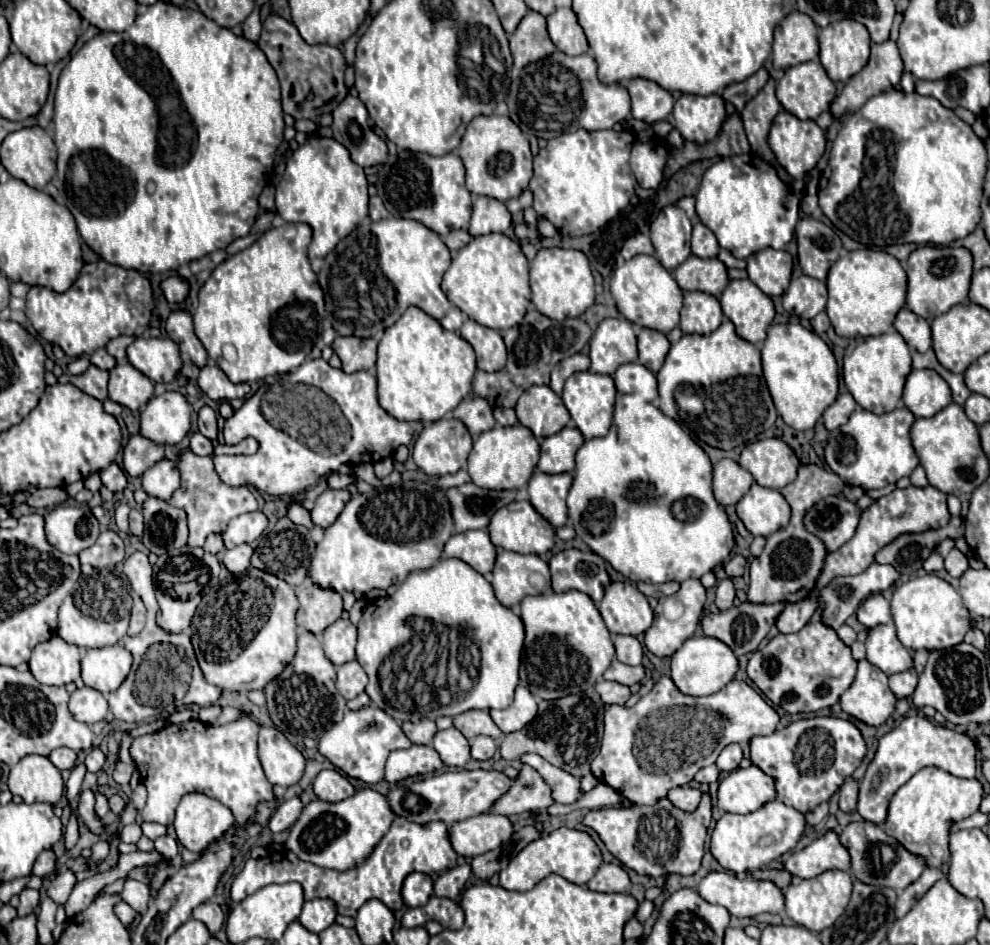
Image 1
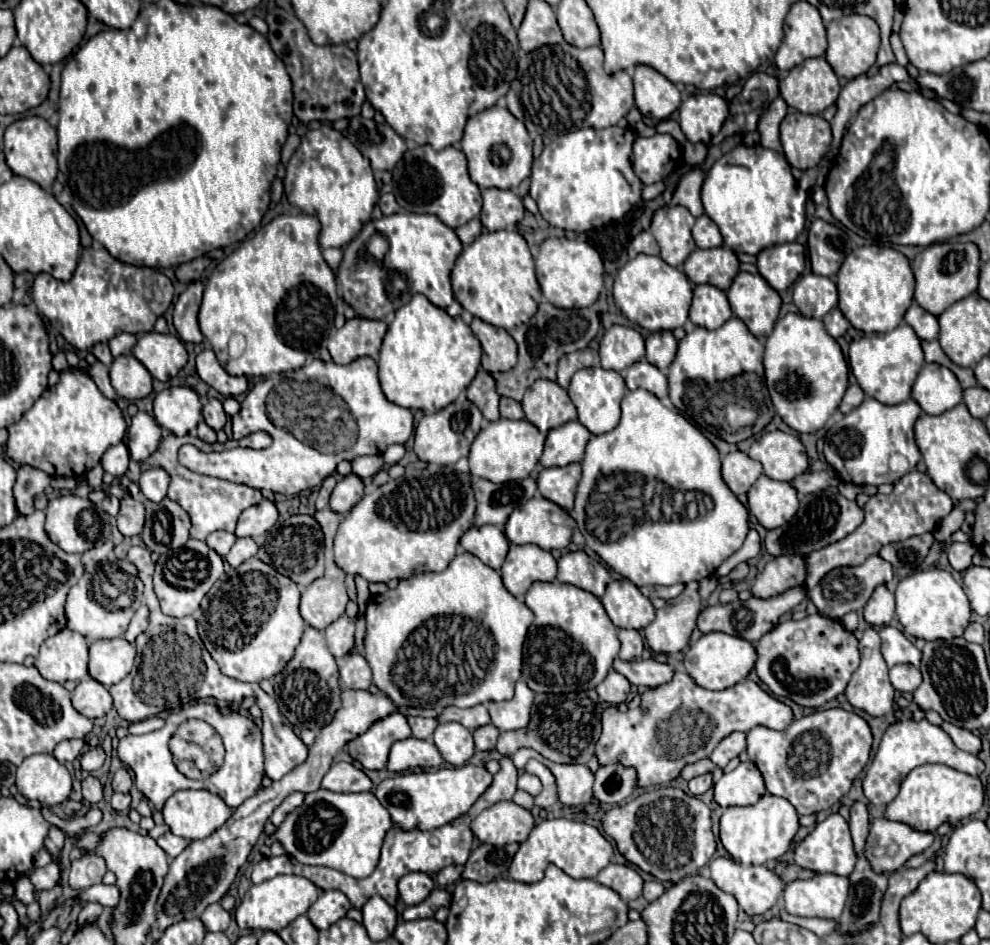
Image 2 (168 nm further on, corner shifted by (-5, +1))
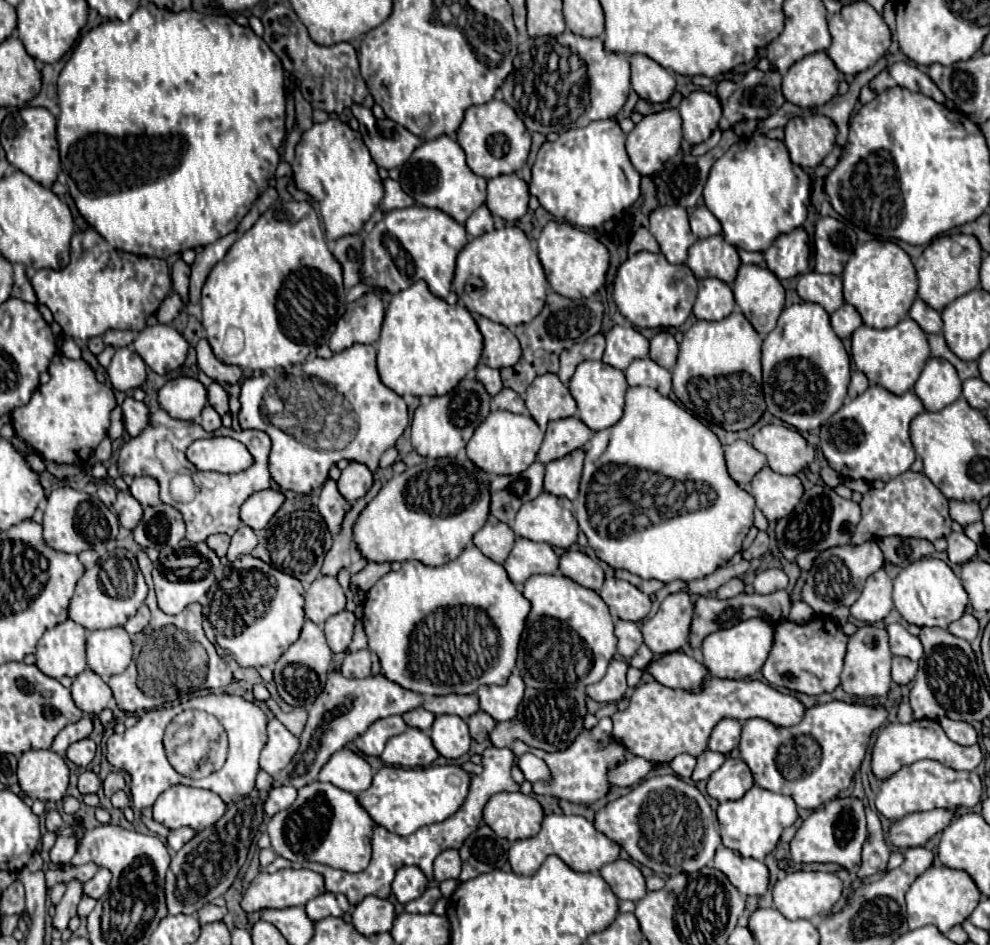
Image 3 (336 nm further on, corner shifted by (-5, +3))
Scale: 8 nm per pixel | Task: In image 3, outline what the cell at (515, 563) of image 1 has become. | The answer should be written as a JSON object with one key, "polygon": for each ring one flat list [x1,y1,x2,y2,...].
{"polygon":[[517,539,511,555,503,563,509,579,521,587,535,573,555,573,559,557,547,543,537,543,531,539]]}

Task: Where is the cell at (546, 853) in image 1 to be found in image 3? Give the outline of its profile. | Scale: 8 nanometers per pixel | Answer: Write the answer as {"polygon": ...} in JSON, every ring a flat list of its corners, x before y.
{"polygon":[[547,815,543,819,541,831,535,837,519,839,509,849,509,863,511,869,519,875,533,875,541,863,549,855,557,855,565,865,569,865,573,871,585,871,585,873,597,873,603,865,613,863,619,857,621,847,607,839,603,833,599,833,593,823,589,823,585,817,579,815]]}

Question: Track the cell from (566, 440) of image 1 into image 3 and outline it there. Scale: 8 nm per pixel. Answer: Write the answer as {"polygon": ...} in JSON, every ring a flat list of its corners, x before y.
{"polygon":[[567,417,559,421,551,421,545,431,543,445,537,453,537,459,541,463,549,463,555,459,561,459,577,449,583,449,587,441,591,439,593,431,577,417]]}

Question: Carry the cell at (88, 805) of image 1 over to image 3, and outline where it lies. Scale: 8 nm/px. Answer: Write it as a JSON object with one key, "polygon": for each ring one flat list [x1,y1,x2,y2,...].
{"polygon":[[85,771,79,775,79,793,87,795,87,793,97,793,101,789,101,779,93,773,93,771]]}

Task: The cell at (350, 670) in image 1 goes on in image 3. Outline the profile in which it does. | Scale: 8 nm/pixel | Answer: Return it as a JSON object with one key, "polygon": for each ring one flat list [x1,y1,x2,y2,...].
{"polygon":[[361,649,357,653,347,655,341,663,341,673,345,677,353,677,353,679,369,677,371,675,371,653,369,653,369,649]]}

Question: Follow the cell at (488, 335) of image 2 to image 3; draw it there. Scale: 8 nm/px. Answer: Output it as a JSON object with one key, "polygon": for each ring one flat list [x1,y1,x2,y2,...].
{"polygon":[[477,317,477,327,485,339,485,349,481,361,493,369,511,367,521,357,521,347,517,337,505,327,487,317]]}

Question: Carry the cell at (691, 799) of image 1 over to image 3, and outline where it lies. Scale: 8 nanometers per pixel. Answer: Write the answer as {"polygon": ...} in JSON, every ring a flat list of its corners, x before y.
{"polygon":[[705,751,703,755,697,757,697,767,693,771,693,781,707,781,711,777,711,773,715,773,721,765,725,763,725,757,713,751]]}

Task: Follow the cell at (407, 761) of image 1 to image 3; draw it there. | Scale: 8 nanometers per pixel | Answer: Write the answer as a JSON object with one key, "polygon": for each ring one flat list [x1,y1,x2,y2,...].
{"polygon":[[409,727,405,735,391,737,381,755,385,765,393,767,427,767,439,757,431,739,423,731]]}

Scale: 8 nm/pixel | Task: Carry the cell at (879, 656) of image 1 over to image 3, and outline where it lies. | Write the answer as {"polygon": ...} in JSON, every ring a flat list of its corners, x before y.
{"polygon":[[899,623,887,625,887,635,889,635,889,647,891,647,893,655,907,657,911,661,919,661,921,659,923,647,921,647,919,637,911,635,903,625,899,625]]}

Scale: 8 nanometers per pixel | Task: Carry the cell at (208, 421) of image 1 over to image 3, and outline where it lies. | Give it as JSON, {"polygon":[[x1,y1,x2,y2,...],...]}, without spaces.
{"polygon":[[211,383,207,387,207,397,209,397,209,405,223,417,227,411,229,411,229,405,227,405,227,393,225,389,219,385,219,383]]}

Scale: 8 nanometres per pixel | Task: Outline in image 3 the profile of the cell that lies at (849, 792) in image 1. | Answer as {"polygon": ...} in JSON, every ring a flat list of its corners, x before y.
{"polygon":[[865,807,865,815,867,815,867,841,863,845,863,853,861,853,861,865,857,871,857,881,867,879,875,873,883,873,887,869,887,861,889,861,889,847,885,843,885,835,881,829,881,821,877,817,877,813,873,813,869,807]]}

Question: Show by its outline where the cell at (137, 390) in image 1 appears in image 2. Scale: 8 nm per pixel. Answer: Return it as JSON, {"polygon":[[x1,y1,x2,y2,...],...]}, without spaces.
{"polygon":[[133,355,115,357,111,363,111,385,117,395,137,401,151,393,151,373,143,369,143,363,137,361]]}

